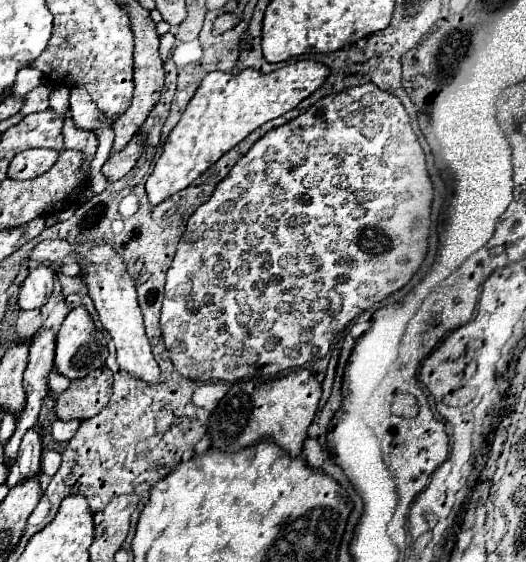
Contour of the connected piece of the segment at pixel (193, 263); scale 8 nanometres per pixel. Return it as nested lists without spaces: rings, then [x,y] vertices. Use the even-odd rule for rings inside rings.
[[[372,82],[348,88],[338,94],[328,94],[292,122],[270,130],[248,150],[244,158],[238,160],[230,174],[216,186],[210,200],[190,216],[186,232],[178,242],[174,262],[166,276],[164,306],[160,318],[162,338],[176,370],[196,382],[242,378],[266,380],[278,376],[284,372],[284,368],[298,368],[310,360],[324,358],[332,340],[348,322],[352,322],[376,302],[398,292],[416,274],[428,250],[430,204],[432,182],[426,170],[422,146],[412,132],[410,116],[396,96],[380,90]]]

